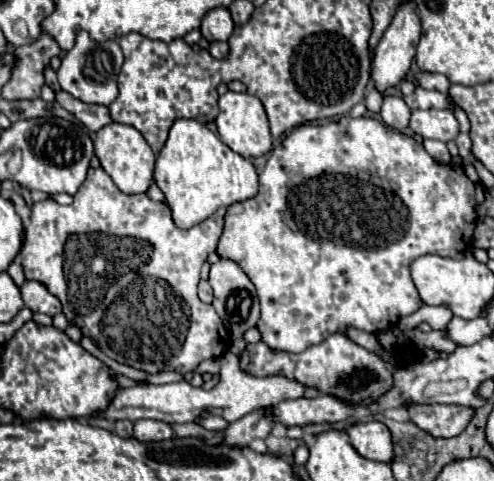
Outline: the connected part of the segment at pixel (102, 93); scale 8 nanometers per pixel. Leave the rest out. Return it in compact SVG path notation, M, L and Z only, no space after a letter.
M80 32L76 38L76 44L72 50L66 52L62 58L62 64L58 68L58 82L62 90L70 92L82 102L92 102L92 104L104 104L110 106L114 98L118 96L118 72L122 68L122 50L116 40L106 40L106 42L94 42L90 40L88 32Z

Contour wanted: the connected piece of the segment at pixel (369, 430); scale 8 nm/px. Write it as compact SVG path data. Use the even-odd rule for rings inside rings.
M376 420L354 424L348 430L348 436L360 456L376 462L392 462L394 446L392 446L392 434L386 424Z

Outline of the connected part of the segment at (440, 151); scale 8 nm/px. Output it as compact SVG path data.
M424 140L424 148L436 162L442 162L442 164L452 162L452 156L450 156L444 142L440 142L440 140Z

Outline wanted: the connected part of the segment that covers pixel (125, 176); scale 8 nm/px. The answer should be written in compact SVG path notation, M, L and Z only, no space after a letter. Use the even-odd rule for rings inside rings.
M118 122L106 124L104 128L100 128L96 132L94 152L96 152L102 168L110 174L110 178L122 192L126 192L126 194L146 192L148 186L154 182L152 176L154 176L156 156L152 152L152 148L148 146L148 142L144 140L144 136L134 126L126 126L126 124L118 124Z

